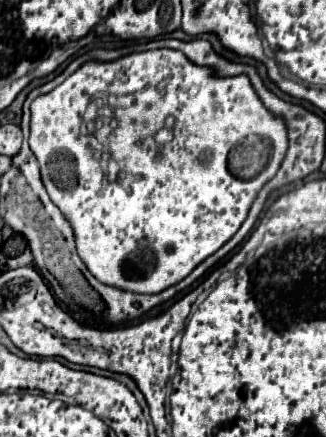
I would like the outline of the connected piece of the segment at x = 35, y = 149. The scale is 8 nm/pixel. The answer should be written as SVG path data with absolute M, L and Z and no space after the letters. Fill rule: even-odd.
M158 48L158 50L146 50L146 52L132 52L132 54L126 54L126 56L122 56L122 58L118 58L118 60L112 60L112 62L102 62L102 60L88 60L88 62L84 62L84 64L82 64L82 66L80 66L80 68L78 68L78 70L76 70L76 72L74 72L74 74L72 74L72 76L68 76L68 78L66 78L66 80L64 80L64 82L62 82L62 84L60 84L60 86L56 86L56 88L54 88L54 90L52 90L52 92L46 92L46 94L40 94L40 96L38 96L38 98L36 98L36 100L34 100L34 101L33 101L33 102L32 102L32 104L31 104L31 106L30 106L30 110L31 110L31 120L30 120L30 136L29 136L29 140L28 140L28 142L29 142L29 146L30 146L30 148L31 148L31 150L32 150L32 152L33 152L33 153L34 153L34 156L35 156L35 157L36 157L36 158L38 158L38 164L40 164L40 174L42 174L42 182L44 182L44 188L46 188L46 192L48 192L48 196L50 196L50 200L52 200L52 202L54 202L54 204L56 204L56 206L58 206L58 208L60 208L60 212L62 212L62 214L64 214L64 216L66 216L66 218L68 218L68 222L70 222L70 226L72 226L72 230L74 230L74 238L76 238L76 248L78 248L78 256L80 256L80 258L82 258L82 262L84 262L84 264L86 264L86 268L88 268L88 270L90 270L90 274L92 274L92 276L94 276L94 278L96 278L96 280L98 280L98 282L102 282L102 284L108 284L108 286L114 286L114 288L120 288L120 290L128 290L128 292L134 292L134 294L158 294L158 292L162 292L162 290L166 290L166 288L168 288L168 286L174 286L174 284L178 284L178 282L182 282L182 280L184 280L184 278L186 278L186 276L188 276L188 274L190 274L190 272L192 272L192 270L194 270L194 268L196 268L196 266L198 266L198 264L200 264L200 262L204 262L204 260L206 260L206 258L208 258L208 256L212 256L212 254L214 254L214 252L216 252L216 250L218 250L218 248L222 248L222 246L224 246L224 244L226 244L226 242L228 242L228 240L230 240L230 238L232 238L232 236L234 236L234 234L236 234L236 232L238 232L238 228L240 228L240 226L242 226L242 222L244 222L244 220L246 220L246 216L248 216L248 210L250 210L250 206L252 206L252 202L254 202L254 200L256 200L256 198L258 198L258 192L260 192L260 190L262 190L262 186L264 186L264 184L266 184L266 182L268 182L268 180L272 180L272 178L274 178L274 176L276 176L276 172L278 172L278 170L280 170L280 164L282 164L282 160L284 160L284 156L286 156L286 152L288 152L288 126L286 126L286 120L284 120L284 118L282 118L282 116L276 116L276 114L272 114L272 112L270 112L270 110L268 110L268 108L266 108L266 106L264 106L264 104L262 104L262 102L260 102L260 96L258 96L258 94L256 94L256 90L254 90L254 86L252 86L252 82L250 82L250 78L248 78L248 76L246 76L246 74L240 74L240 76L216 76L216 70L212 70L212 68L210 68L210 66L196 66L196 64L194 64L194 62L188 62L188 58L184 58L184 54L180 54L180 50L170 50L170 48ZM90 102L96 102L96 104L97 104L97 105L98 105L98 107L99 107L99 108L101 108L101 107L102 107L102 106L103 106L103 107L108 107L108 108L110 108L110 114L108 114L108 116L110 116L110 122L108 122L108 126L110 126L110 132L108 132L108 136L106 136L106 144L100 144L100 142L98 142L98 136L96 136L96 134L88 134L88 130L86 130L86 124L84 124L84 114L86 114L86 108L88 108L88 104L90 104ZM168 114L174 114L174 116L176 116L176 120L178 120L178 124L176 124L176 138L174 138L174 142L170 142L170 141L171 141L171 140L172 140L172 139L173 139L173 137L174 137L174 135L173 135L173 127L174 127L174 125L175 125L175 118L174 118L174 117L172 117L172 116L170 116L170 117L168 117L168 118L167 118L167 119L166 119L166 116L168 116Z

